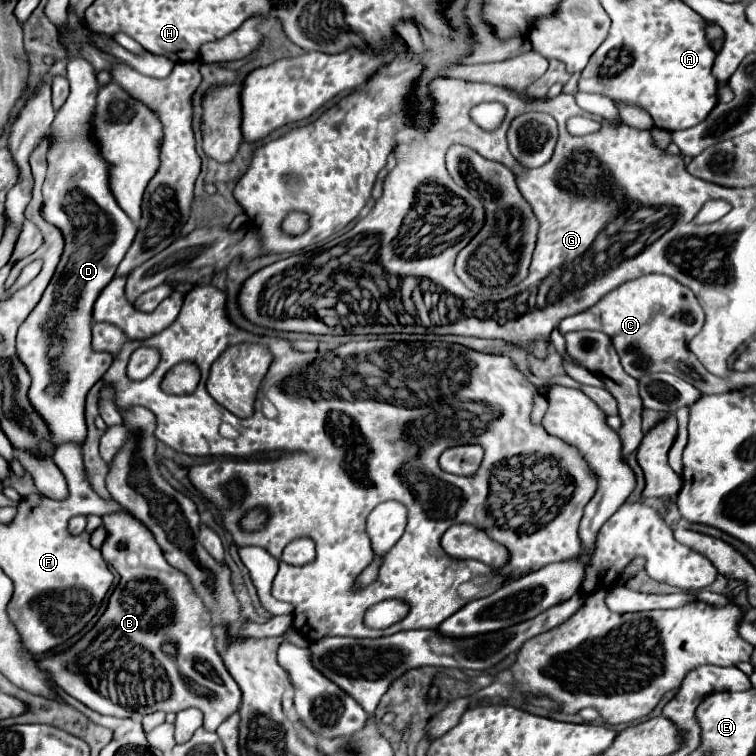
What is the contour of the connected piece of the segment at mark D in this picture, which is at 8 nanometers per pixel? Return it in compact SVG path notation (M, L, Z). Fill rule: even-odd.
M71 47L67 79L71 85L69 97L65 105L57 109L51 125L49 169L43 183L41 209L43 219L63 233L65 247L41 301L17 333L19 359L33 379L29 399L51 427L57 447L65 441L83 441L87 435L83 417L85 397L113 363L109 353L91 349L93 303L101 289L115 277L117 265L137 233L135 223L115 203L107 185L109 165L101 159L95 141L89 137L99 83L95 69L77 55L75 47Z

